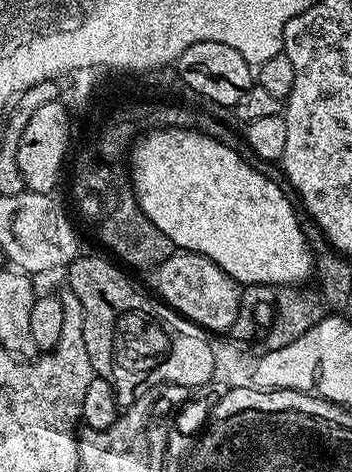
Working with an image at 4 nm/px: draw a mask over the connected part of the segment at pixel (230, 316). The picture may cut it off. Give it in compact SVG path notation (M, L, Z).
M176 250L168 260L155 268L153 279L159 291L158 299L200 329L208 333L226 333L233 326L239 309L240 289L236 281L222 272L207 256L199 252Z

